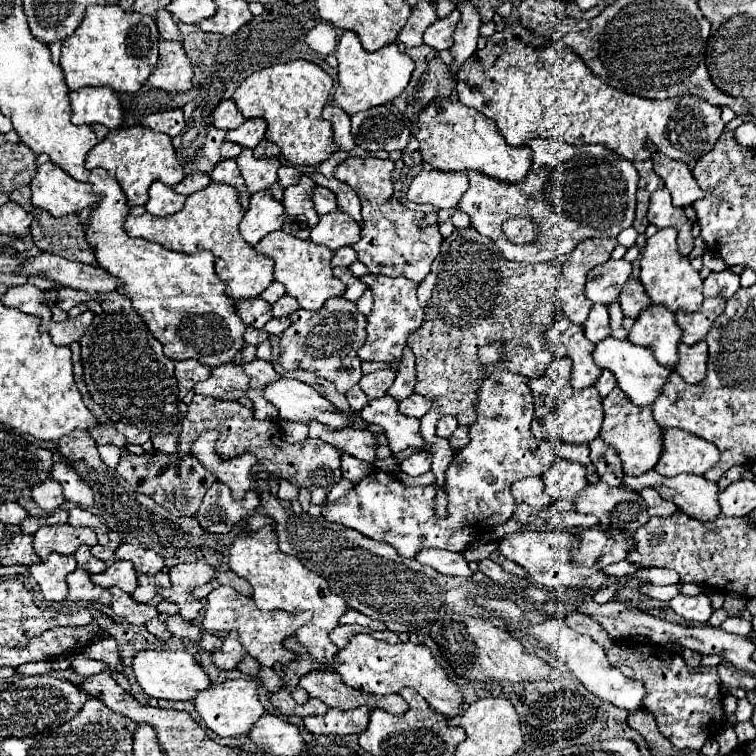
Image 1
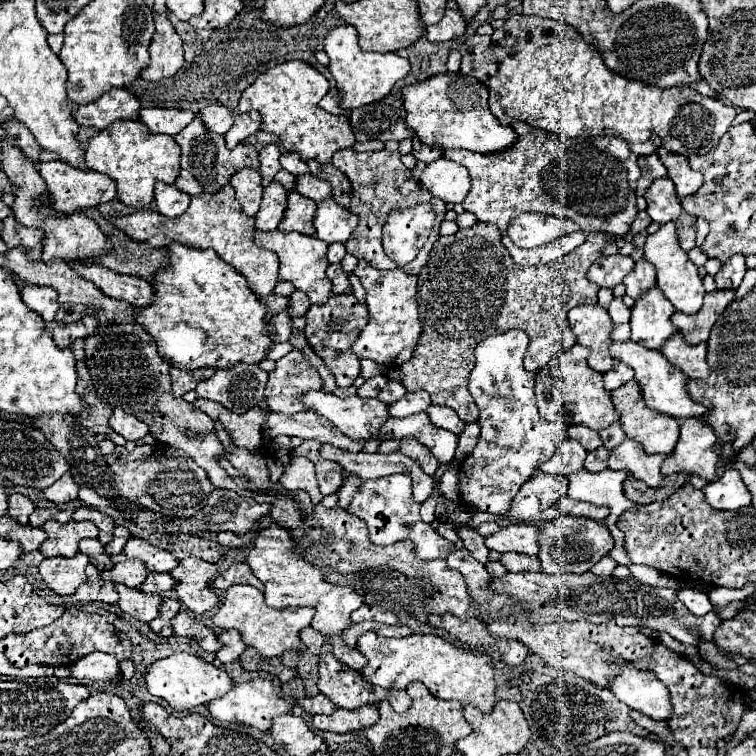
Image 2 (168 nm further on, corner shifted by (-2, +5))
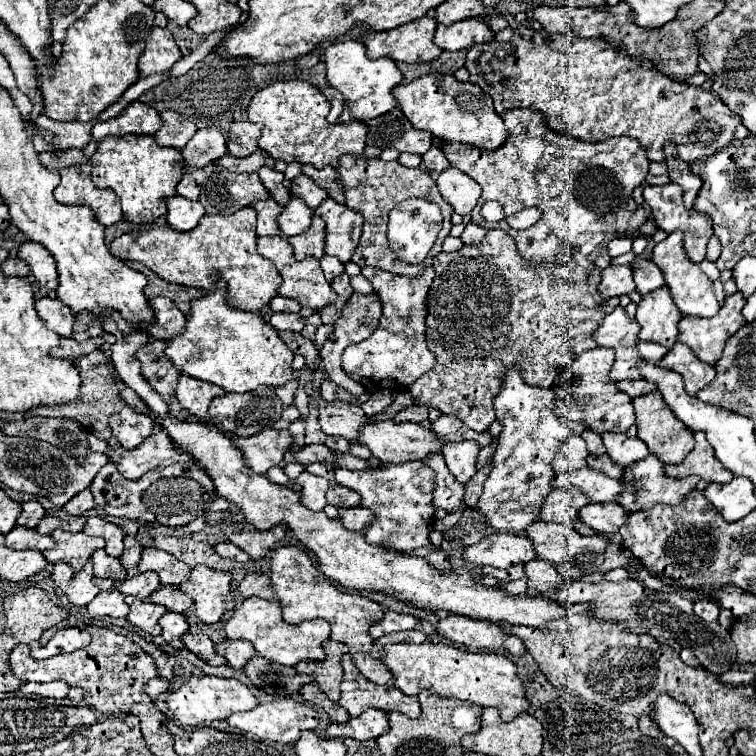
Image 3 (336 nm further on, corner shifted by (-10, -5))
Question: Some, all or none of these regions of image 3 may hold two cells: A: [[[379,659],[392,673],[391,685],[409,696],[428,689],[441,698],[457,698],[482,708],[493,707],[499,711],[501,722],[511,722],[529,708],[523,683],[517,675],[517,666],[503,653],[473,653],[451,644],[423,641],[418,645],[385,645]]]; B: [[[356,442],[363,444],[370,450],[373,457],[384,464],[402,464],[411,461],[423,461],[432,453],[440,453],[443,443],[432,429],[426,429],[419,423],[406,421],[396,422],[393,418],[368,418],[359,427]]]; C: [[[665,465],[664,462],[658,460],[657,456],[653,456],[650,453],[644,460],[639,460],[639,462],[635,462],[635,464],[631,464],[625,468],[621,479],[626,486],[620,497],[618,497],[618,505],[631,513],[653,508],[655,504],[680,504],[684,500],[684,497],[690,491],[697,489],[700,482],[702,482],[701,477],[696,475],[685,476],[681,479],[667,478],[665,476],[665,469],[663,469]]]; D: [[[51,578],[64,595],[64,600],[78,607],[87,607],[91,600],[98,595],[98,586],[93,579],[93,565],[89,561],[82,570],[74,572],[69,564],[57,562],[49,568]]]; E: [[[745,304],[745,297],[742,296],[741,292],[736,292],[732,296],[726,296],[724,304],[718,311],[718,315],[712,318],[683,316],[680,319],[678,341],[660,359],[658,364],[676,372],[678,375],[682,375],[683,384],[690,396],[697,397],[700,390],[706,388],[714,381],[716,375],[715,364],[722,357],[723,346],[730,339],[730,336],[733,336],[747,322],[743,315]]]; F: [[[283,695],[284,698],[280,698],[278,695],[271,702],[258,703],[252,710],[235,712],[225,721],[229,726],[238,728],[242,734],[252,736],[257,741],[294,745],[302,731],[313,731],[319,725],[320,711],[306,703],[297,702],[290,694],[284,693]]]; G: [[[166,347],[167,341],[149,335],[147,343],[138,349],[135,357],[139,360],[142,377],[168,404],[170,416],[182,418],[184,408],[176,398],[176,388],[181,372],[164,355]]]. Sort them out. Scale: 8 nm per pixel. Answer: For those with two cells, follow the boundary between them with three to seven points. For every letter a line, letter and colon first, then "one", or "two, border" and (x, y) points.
A: one
B: one
C: one
D: one
E: two, border (678, 341), (683, 342), (700, 359), (714, 366)
F: one
G: one

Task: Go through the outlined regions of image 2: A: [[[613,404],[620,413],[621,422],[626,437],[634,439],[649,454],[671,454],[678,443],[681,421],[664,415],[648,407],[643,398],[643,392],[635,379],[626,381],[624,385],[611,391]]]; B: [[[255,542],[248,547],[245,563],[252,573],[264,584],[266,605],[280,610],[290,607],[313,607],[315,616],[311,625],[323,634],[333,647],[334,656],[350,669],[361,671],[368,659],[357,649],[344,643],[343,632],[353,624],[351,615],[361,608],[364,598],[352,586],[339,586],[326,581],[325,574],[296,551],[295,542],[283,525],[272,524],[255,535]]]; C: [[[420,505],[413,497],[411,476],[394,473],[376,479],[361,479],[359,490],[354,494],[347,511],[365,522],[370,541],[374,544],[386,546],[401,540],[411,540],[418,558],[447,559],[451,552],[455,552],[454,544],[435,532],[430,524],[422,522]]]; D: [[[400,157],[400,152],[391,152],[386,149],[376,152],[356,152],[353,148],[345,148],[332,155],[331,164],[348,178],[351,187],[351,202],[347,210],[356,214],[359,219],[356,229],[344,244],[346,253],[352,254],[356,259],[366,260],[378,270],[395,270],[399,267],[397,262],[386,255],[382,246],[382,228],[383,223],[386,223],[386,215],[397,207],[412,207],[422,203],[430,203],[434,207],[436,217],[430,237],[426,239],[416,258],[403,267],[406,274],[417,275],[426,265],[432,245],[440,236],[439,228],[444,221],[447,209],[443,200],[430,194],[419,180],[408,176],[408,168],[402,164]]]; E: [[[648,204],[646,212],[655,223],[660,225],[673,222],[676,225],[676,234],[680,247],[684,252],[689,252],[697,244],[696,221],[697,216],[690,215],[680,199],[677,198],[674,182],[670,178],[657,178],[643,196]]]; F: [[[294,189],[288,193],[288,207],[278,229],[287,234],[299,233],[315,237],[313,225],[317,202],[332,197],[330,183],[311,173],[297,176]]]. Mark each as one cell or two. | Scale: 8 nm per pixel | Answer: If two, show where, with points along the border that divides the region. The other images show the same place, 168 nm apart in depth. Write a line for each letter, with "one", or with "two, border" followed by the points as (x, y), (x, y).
A: one
B: one
C: one
D: one
E: one
F: two, border (293, 189), (305, 196), (316, 203)

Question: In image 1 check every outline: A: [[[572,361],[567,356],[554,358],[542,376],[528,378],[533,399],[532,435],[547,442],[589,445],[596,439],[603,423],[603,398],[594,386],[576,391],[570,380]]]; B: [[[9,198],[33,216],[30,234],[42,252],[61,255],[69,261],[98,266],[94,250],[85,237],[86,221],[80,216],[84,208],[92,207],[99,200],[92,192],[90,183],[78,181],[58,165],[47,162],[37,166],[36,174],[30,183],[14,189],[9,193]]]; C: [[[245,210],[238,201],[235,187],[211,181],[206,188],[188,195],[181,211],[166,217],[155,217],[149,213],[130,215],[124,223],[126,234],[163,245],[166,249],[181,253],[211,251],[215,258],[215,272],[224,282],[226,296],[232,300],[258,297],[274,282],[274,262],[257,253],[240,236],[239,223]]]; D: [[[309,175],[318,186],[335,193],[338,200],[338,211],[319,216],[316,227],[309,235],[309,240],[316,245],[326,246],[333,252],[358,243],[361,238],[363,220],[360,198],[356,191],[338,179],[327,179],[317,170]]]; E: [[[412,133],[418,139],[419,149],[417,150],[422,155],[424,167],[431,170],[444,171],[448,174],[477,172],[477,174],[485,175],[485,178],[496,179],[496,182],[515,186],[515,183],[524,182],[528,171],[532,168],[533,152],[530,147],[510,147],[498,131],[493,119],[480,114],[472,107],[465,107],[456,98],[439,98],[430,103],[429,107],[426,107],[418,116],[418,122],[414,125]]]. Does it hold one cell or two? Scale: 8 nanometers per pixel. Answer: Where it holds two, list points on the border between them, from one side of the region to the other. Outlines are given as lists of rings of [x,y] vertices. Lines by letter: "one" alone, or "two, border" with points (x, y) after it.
A: one
B: two, border (29, 184), (30, 200), (37, 207), (47, 210), (53, 216), (79, 214)
C: one
D: two, border (338, 210), (346, 212), (361, 225)
E: one

